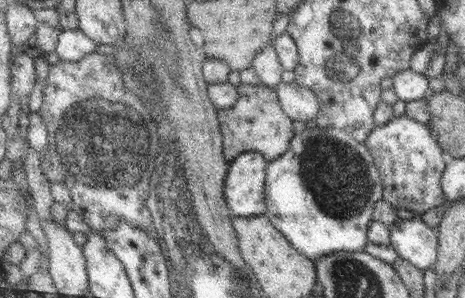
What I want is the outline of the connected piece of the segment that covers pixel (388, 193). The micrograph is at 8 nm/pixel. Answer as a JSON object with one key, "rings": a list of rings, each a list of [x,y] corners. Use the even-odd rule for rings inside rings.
{"rings":[[[409,115],[395,116],[389,123],[377,125],[366,144],[381,171],[384,199],[398,209],[420,214],[443,205],[447,200],[443,176],[449,164],[448,156],[428,125]]]}

